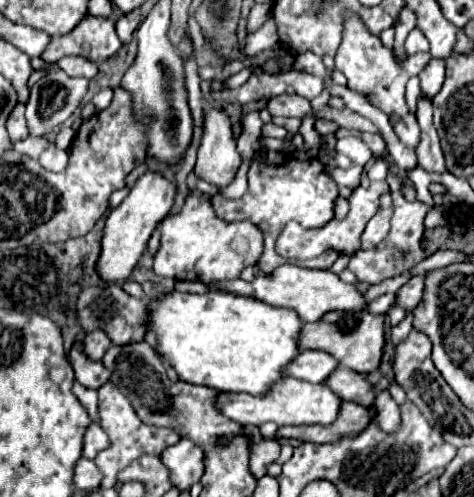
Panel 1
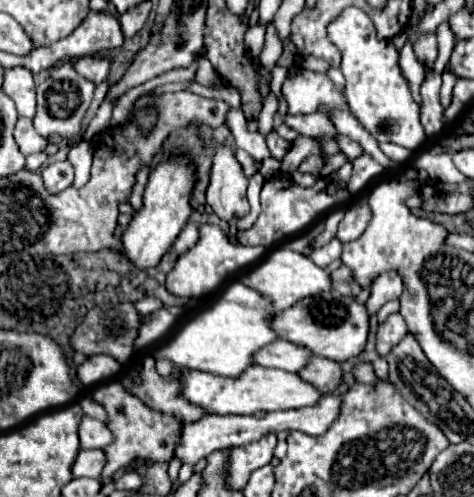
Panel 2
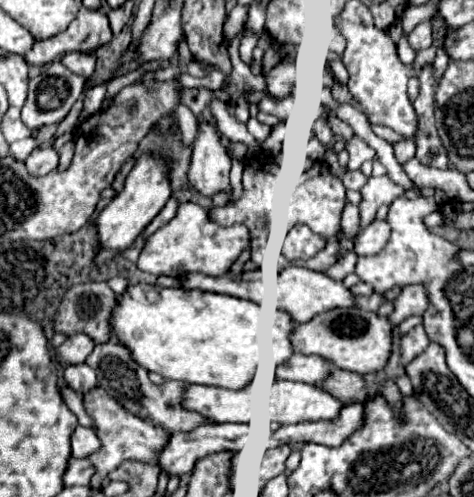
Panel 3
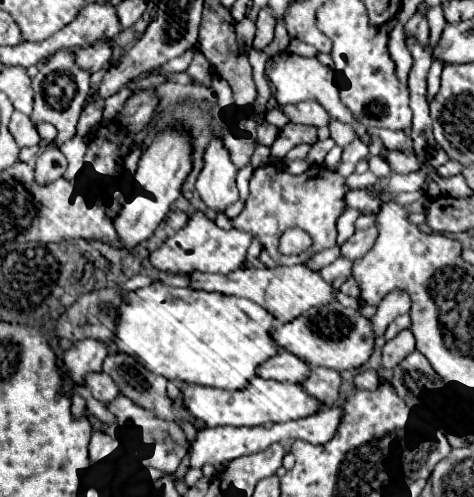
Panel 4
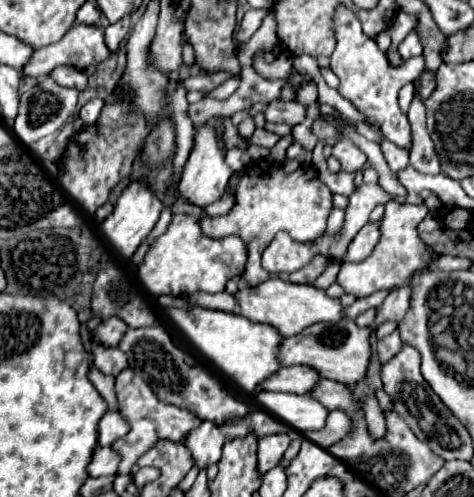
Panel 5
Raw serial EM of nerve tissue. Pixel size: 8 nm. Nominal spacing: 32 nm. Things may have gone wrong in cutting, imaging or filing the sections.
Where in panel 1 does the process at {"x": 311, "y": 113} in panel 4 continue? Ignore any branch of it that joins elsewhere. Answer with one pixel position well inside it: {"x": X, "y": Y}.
{"x": 289, "y": 106}

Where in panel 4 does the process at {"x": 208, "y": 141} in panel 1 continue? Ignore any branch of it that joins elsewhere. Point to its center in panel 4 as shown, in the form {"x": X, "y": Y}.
{"x": 216, "y": 185}

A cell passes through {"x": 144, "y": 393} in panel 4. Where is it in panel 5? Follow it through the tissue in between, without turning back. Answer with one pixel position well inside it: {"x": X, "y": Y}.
{"x": 152, "y": 356}

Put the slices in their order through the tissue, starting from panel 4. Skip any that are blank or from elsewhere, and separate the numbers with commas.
4, 2, 3, 5, 1

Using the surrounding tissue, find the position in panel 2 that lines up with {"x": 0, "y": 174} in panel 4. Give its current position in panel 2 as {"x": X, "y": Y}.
{"x": 6, "y": 184}

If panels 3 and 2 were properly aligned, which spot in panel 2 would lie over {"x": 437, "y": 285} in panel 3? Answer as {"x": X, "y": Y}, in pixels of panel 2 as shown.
{"x": 416, "y": 267}

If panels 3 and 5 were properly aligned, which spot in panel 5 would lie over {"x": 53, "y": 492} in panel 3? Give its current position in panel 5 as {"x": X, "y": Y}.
{"x": 79, "y": 484}

